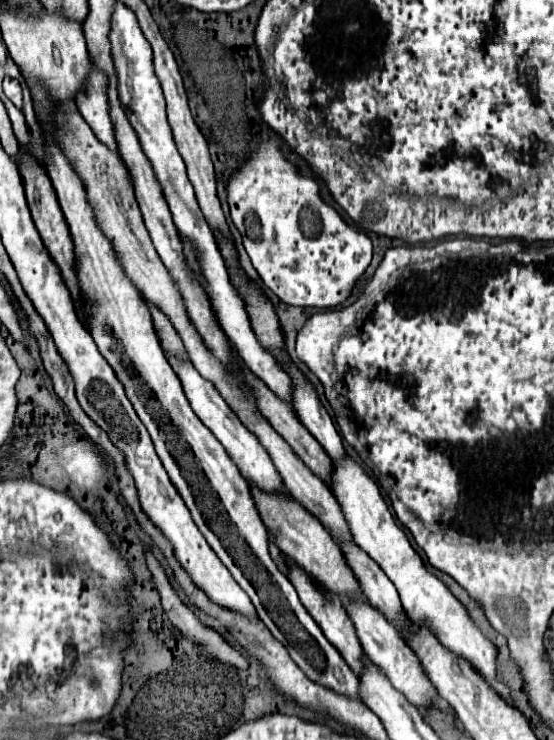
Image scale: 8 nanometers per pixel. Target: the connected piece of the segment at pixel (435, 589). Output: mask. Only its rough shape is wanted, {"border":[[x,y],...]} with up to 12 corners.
{"border":[[349,455],[329,491],[407,615],[495,679],[495,645],[427,571],[377,483]]}

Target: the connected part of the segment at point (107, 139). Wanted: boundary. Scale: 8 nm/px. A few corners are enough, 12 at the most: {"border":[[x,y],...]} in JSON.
{"border":[[91,67],[77,97],[83,119],[97,139],[117,151],[109,119],[107,77]]}

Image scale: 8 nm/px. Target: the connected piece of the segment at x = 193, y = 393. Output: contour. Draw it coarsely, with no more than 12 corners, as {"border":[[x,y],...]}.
{"border":[[167,361],[247,481],[281,491],[257,437],[189,361]]}

